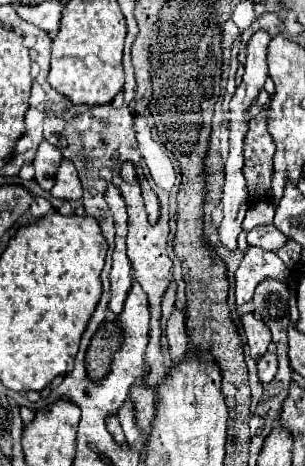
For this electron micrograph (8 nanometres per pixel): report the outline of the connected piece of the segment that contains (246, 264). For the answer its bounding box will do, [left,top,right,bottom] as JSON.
[235,246,287,306]

